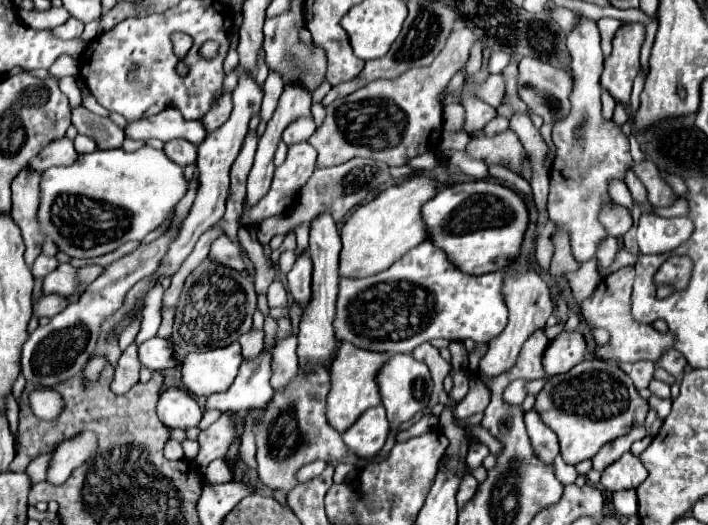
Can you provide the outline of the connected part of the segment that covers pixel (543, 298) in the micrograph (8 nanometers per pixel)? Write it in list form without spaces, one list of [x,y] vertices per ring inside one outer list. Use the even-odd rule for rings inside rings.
[[[518,260],[504,268],[502,296],[504,296],[504,302],[506,302],[506,306],[510,310],[510,320],[508,320],[508,326],[502,330],[502,334],[498,334],[496,338],[492,338],[488,342],[488,352],[480,360],[480,372],[478,372],[478,376],[484,382],[488,378],[498,376],[500,372],[512,368],[514,362],[516,362],[516,356],[518,356],[518,352],[522,348],[522,344],[526,342],[526,338],[534,330],[542,328],[546,324],[546,320],[550,318],[550,314],[554,312],[554,302],[552,302],[550,290],[546,286],[546,282],[540,278],[538,270],[534,266],[530,266],[530,270],[522,270],[522,264]]]

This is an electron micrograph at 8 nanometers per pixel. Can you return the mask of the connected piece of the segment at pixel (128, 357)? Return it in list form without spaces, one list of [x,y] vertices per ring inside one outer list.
[[[130,344],[130,346],[124,350],[124,354],[120,356],[118,364],[116,364],[116,374],[114,374],[112,390],[114,390],[116,394],[128,392],[128,390],[138,382],[138,372],[140,372],[138,354],[134,352],[134,344]]]

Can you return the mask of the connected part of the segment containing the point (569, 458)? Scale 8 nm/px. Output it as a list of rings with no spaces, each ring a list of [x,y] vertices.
[[[590,358],[566,374],[548,378],[536,396],[534,410],[538,410],[542,422],[558,436],[560,456],[564,462],[574,466],[586,458],[592,458],[606,442],[624,436],[632,424],[642,424],[648,404],[638,396],[630,376],[618,370],[616,362],[600,362],[598,358]]]

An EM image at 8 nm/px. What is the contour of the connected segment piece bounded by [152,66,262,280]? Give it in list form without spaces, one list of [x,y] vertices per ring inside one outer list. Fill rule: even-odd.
[[[238,66],[238,86],[232,92],[232,104],[234,104],[232,114],[218,130],[210,132],[206,136],[206,140],[198,146],[198,160],[196,160],[196,164],[198,164],[198,182],[200,182],[198,196],[196,196],[196,200],[190,208],[190,214],[182,222],[182,228],[180,228],[176,240],[168,248],[168,254],[164,256],[160,268],[154,272],[152,280],[172,276],[178,270],[178,266],[184,262],[184,258],[192,252],[198,236],[222,218],[224,204],[226,204],[226,192],[228,192],[228,186],[230,186],[228,172],[230,172],[230,166],[236,160],[236,156],[238,156],[238,152],[244,144],[244,136],[248,132],[248,124],[250,124],[252,116],[260,114],[260,102],[262,102],[262,86],[254,80],[254,76],[248,70]]]

